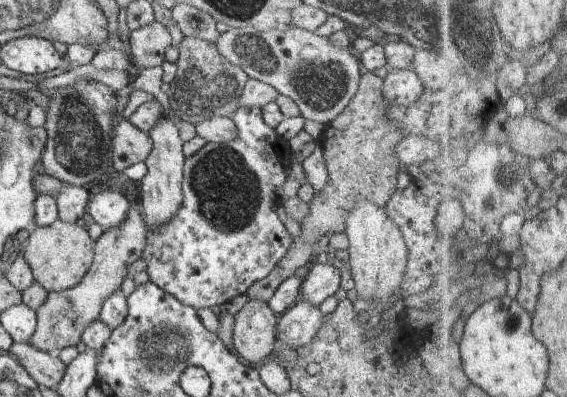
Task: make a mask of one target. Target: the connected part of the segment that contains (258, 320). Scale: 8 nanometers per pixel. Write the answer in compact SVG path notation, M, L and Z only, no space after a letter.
M249 301L235 314L232 340L236 356L242 363L260 366L273 353L277 318L268 303Z

